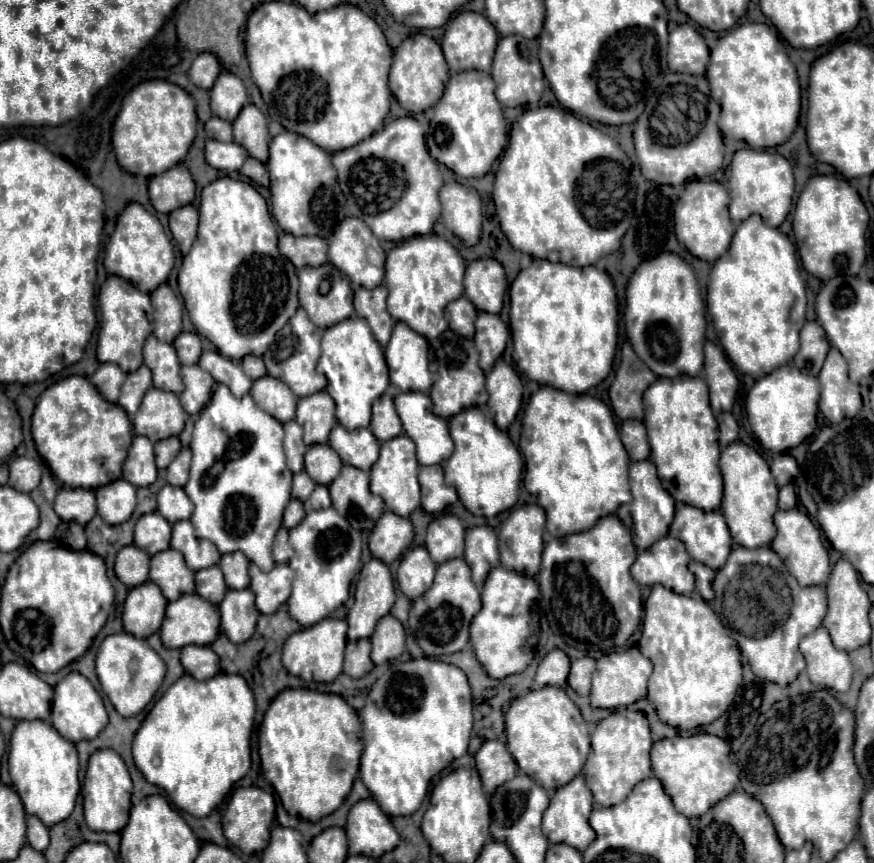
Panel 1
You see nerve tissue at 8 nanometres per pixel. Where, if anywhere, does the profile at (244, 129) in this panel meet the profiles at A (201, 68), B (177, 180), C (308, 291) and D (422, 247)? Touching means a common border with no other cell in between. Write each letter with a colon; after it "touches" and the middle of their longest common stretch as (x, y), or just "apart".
A: apart
B: apart
C: apart
D: apart

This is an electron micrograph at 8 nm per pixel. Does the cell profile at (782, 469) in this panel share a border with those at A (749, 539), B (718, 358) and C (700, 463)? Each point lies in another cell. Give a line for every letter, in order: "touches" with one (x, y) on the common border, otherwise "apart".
A: touches (772, 475)
B: apart
C: apart

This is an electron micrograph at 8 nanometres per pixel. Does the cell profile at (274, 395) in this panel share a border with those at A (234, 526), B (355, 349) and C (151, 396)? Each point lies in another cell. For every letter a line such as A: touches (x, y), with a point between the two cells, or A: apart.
A: touches (265, 411)
B: apart
C: apart

